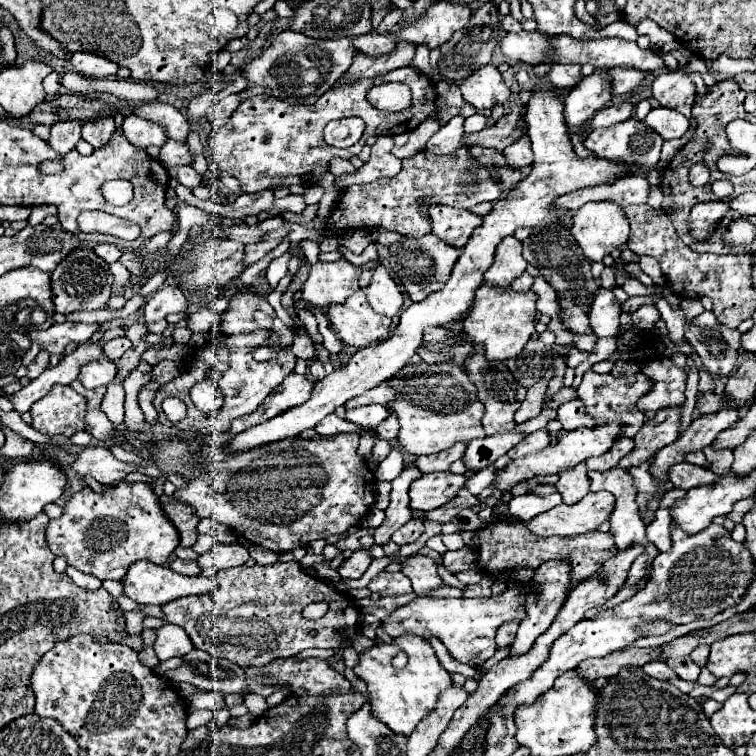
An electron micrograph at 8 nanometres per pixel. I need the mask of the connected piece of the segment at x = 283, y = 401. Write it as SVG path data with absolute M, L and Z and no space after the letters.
M291 373L291 375L281 383L281 387L279 387L275 393L271 393L271 395L267 397L267 401L265 401L257 411L253 411L253 413L249 415L247 427L265 423L265 421L281 415L283 411L305 403L305 401L311 397L313 385L315 385L315 383L313 383L309 377Z

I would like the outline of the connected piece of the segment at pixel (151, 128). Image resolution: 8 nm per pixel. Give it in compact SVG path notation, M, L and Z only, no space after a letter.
M127 115L121 129L123 129L123 135L129 139L129 143L143 147L143 149L149 145L161 147L167 141L165 129L159 123L141 119L137 115Z

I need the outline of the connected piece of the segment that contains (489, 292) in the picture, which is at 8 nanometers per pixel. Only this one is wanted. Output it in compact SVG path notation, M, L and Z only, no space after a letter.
M483 283L477 289L475 303L471 307L469 317L461 323L463 333L473 343L483 343L487 351L487 359L509 359L519 355L519 351L525 347L525 343L535 333L535 317L537 317L537 293L533 289L529 291L513 291L513 289L495 289L493 283Z

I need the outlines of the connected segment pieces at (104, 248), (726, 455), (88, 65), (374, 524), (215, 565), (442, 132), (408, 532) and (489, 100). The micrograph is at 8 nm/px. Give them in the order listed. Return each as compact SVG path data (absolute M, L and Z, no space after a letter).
M103 243L103 245L95 245L93 251L95 251L103 261L107 261L107 263L117 261L117 259L121 257L121 253L123 253L119 247L115 247L115 245L107 245L107 243Z
M705 447L703 449L703 453L707 455L707 457L715 457L715 459L707 459L707 463L705 463L705 467L709 469L709 471L713 471L713 473L727 473L727 471L731 471L731 463L733 463L733 451L731 449L721 449L721 451L717 451L717 449L713 449L713 447Z
M77 51L71 55L71 65L85 77L95 77L95 79L103 79L103 77L111 77L117 73L117 65L101 55L91 55L85 51Z
M372 507L368 514L361 522L361 526L364 528L377 528L385 519L385 512Z
M213 545L207 553L199 555L197 563L201 569L229 569L243 565L249 559L249 553L243 545Z
M455 117L451 123L443 125L427 143L427 149L433 153L455 153L461 147L469 147L465 143L465 131L463 131L465 117Z
M411 519L407 525L397 529L391 539L397 545L407 545L407 543L417 541L421 537L421 533L423 533L423 519Z
M483 65L471 73L459 85L463 99L477 111L489 111L495 103L505 103L509 99L509 89L503 83L501 73L493 65Z

